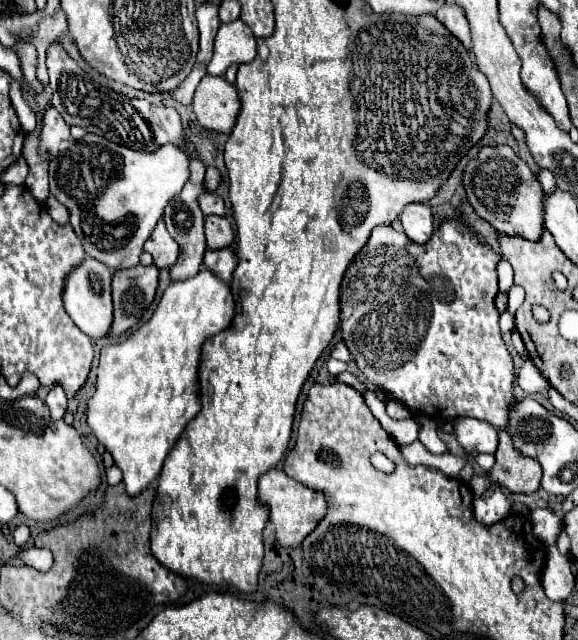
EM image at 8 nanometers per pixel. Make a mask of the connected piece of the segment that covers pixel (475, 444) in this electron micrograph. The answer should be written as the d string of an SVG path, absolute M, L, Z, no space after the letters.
M456 419L454 433L458 443L464 447L464 453L480 455L480 453L494 453L498 445L498 433L492 425L476 421L476 419Z

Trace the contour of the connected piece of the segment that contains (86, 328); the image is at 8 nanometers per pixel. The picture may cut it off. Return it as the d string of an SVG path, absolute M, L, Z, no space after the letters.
M86 257L64 279L64 289L62 289L64 309L70 315L70 319L76 323L76 327L80 327L92 339L104 337L108 333L108 329L110 329L110 323L112 323L110 281L112 281L110 269L104 263L94 261L92 257Z

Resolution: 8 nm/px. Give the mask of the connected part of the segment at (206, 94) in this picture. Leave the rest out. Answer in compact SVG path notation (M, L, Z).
M206 75L196 87L192 109L204 129L230 133L240 111L238 91L224 77Z

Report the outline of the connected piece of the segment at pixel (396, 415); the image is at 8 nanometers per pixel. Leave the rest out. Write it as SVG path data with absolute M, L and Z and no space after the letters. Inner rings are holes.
M391 399L386 403L386 413L388 413L392 419L400 419L400 421L410 417L410 411L408 411L404 405L400 405L399 401L394 399Z

